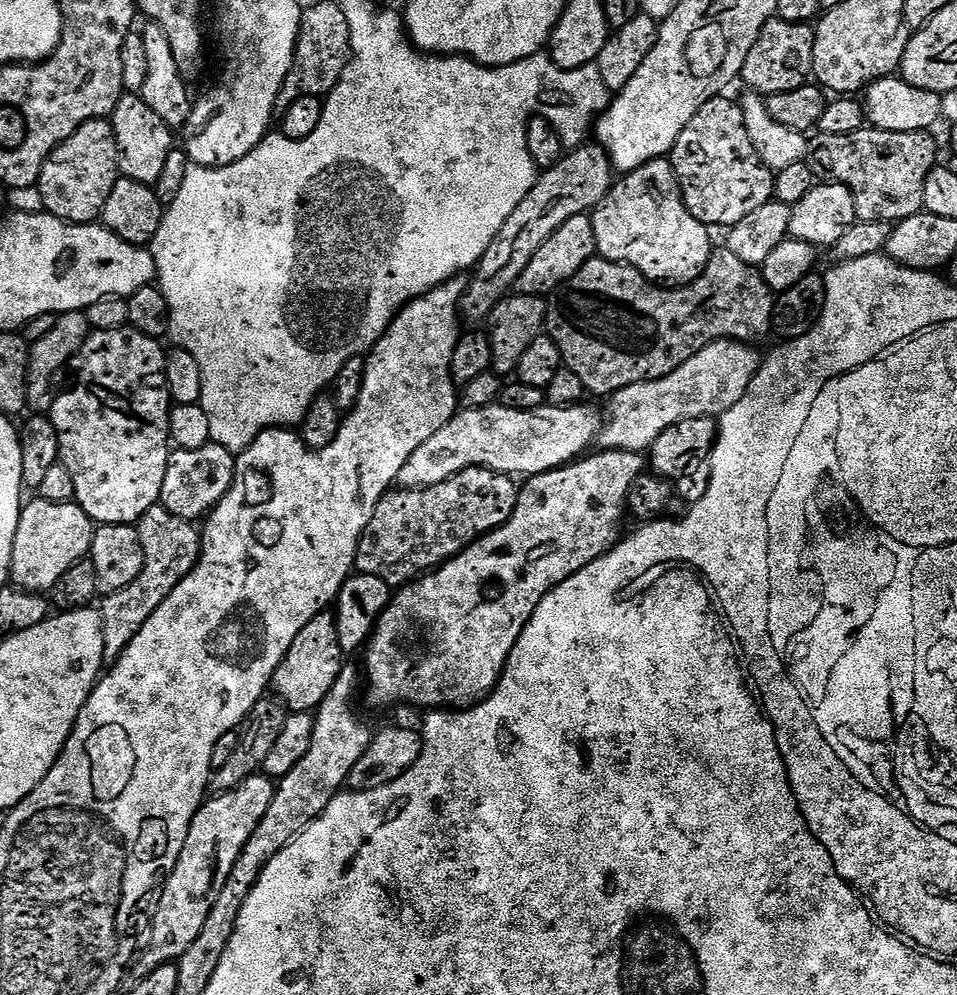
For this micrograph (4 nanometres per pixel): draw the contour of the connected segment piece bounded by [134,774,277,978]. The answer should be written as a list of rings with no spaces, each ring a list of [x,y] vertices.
[[[257,774],[246,778],[242,786],[213,795],[201,804],[186,834],[182,854],[164,883],[160,904],[152,917],[152,941],[134,965],[137,977],[143,978],[164,964],[179,961],[186,950],[198,942],[218,894],[222,894],[222,886],[226,886],[230,870],[234,870],[234,862],[238,862],[238,854],[242,854],[242,846],[250,842],[250,834],[258,830],[263,815],[270,808],[276,787],[267,775]]]

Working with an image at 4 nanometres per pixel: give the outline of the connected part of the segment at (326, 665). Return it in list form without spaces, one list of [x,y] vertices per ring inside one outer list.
[[[331,611],[319,612],[302,630],[298,630],[298,638],[290,646],[286,658],[278,666],[272,676],[271,687],[276,688],[275,695],[292,712],[312,712],[320,707],[321,702],[330,693],[335,679],[346,663],[346,653],[342,650],[338,638],[336,617]]]

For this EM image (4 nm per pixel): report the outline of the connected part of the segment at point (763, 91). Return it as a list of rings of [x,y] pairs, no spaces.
[[[779,18],[769,20],[758,42],[750,50],[739,79],[744,80],[747,91],[765,98],[783,92],[798,92],[809,83],[814,66],[814,38],[816,29],[811,23],[795,24]]]

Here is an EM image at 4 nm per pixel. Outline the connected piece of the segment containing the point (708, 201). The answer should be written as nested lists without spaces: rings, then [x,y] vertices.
[[[721,94],[706,102],[706,106],[690,118],[690,126],[678,134],[678,142],[670,153],[680,193],[690,214],[709,226],[721,224],[724,230],[733,228],[742,218],[750,218],[754,210],[762,210],[776,191],[774,173],[758,158],[739,103],[726,97]]]

